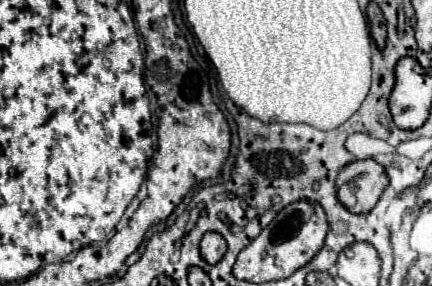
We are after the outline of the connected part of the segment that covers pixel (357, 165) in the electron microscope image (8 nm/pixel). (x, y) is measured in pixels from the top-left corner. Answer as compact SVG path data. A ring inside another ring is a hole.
M372 158L356 160L344 166L344 170L338 174L336 186L348 186L356 196L356 204L350 208L350 212L366 214L380 200L380 194L388 186L388 176L384 168Z

